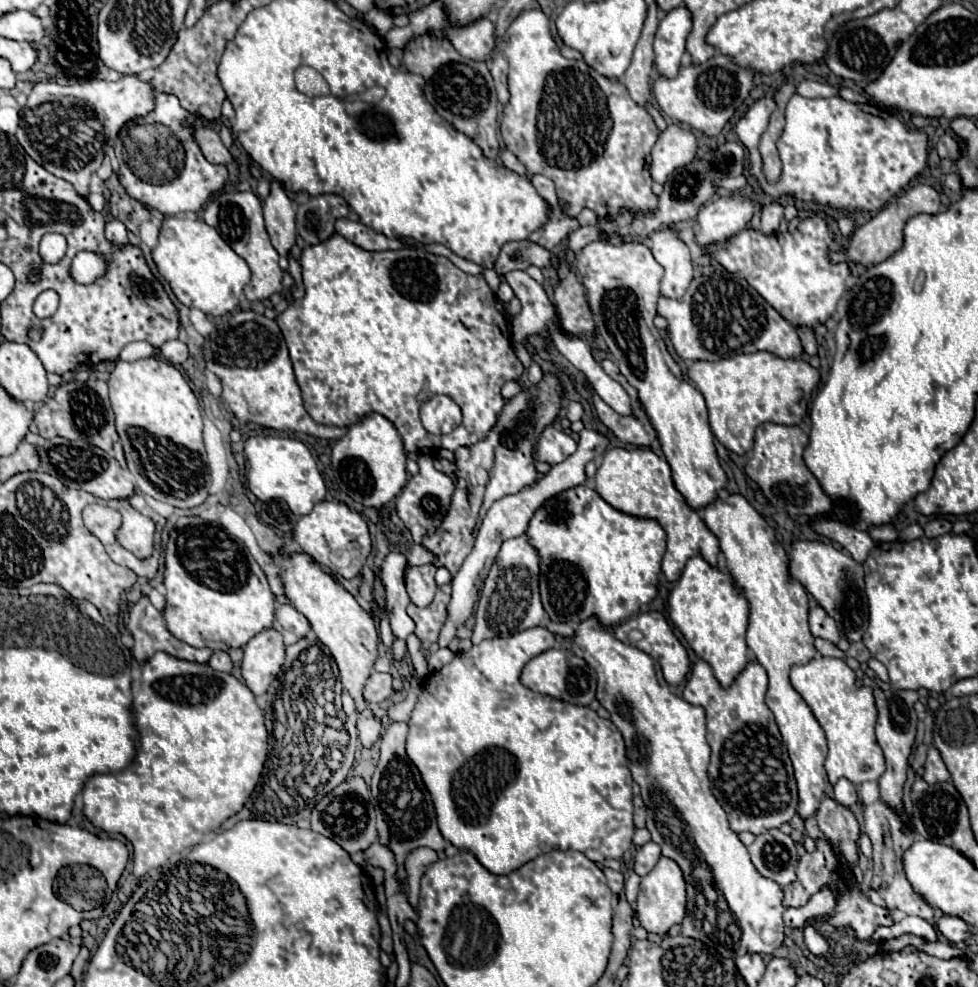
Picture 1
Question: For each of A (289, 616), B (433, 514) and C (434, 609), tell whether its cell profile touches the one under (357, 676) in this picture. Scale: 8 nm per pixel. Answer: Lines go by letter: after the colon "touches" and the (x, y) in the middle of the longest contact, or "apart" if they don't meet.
A: touches (304, 616)
B: apart
C: apart

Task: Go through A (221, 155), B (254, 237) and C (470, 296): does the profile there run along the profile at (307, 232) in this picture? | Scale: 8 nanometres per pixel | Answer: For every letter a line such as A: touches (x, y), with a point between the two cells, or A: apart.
A: apart
B: apart
C: touches (320, 242)

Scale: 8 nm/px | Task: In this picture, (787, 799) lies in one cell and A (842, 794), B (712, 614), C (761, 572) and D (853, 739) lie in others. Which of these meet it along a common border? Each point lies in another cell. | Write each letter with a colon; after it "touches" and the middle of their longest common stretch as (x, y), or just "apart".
A: apart
B: touches (716, 678)
C: touches (779, 730)
D: apart

